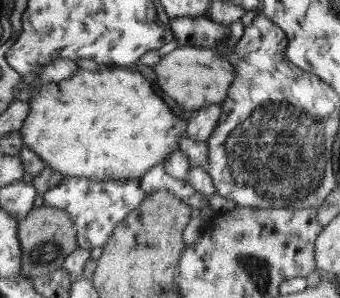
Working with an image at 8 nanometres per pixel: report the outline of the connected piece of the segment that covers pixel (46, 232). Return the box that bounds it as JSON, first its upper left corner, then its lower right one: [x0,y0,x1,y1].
[19,204,78,279]

